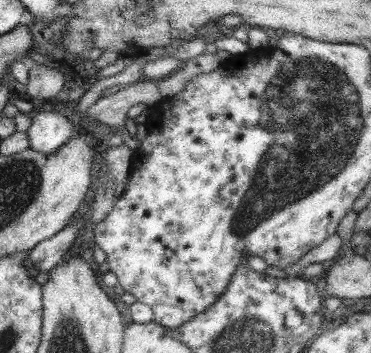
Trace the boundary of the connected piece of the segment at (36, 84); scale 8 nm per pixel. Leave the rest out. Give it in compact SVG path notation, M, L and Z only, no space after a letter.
M42 64L27 70L27 78L24 90L30 99L51 99L64 86L64 76L58 70L42 66Z

